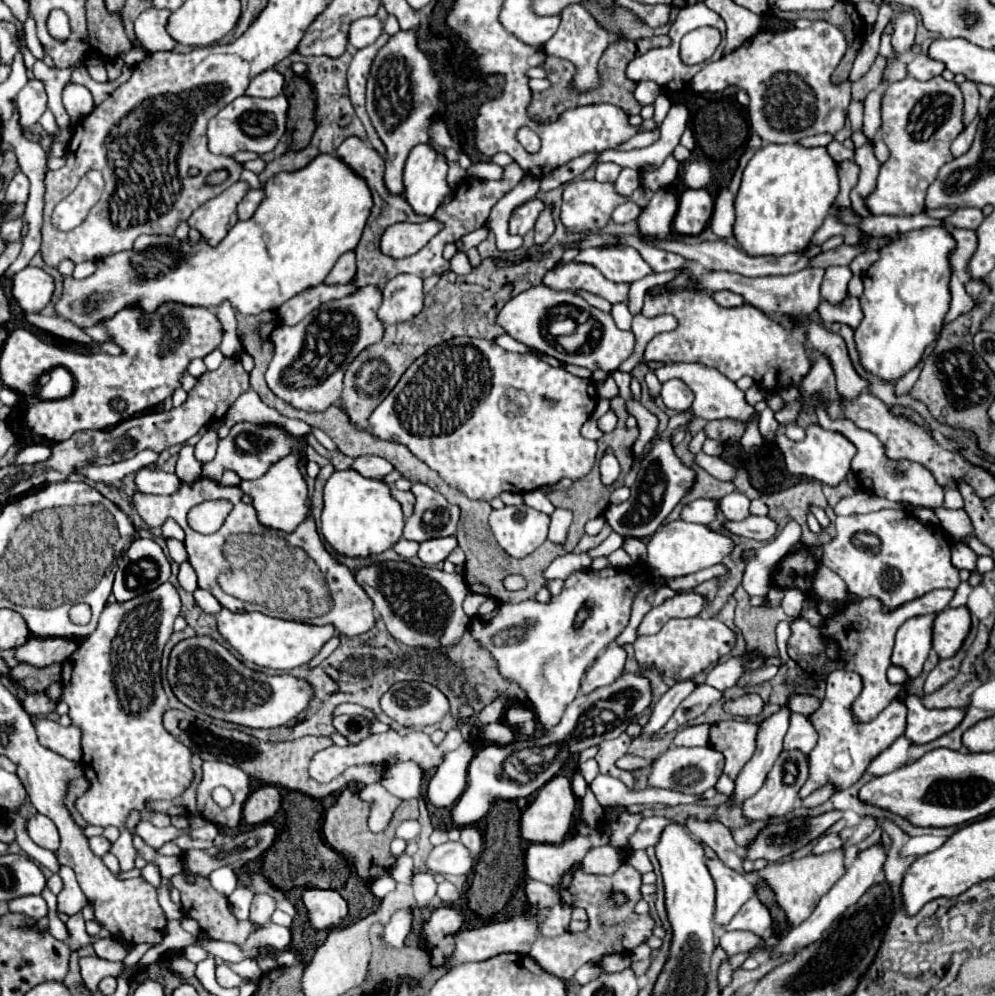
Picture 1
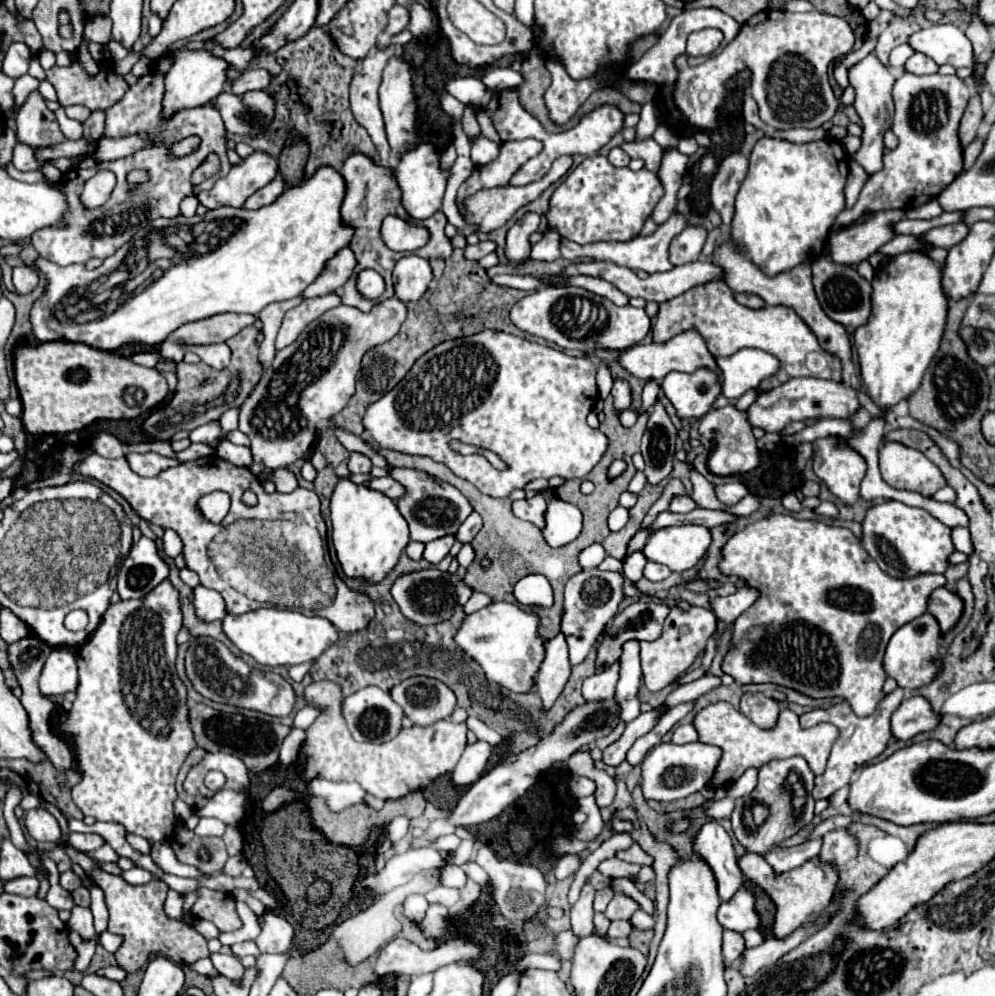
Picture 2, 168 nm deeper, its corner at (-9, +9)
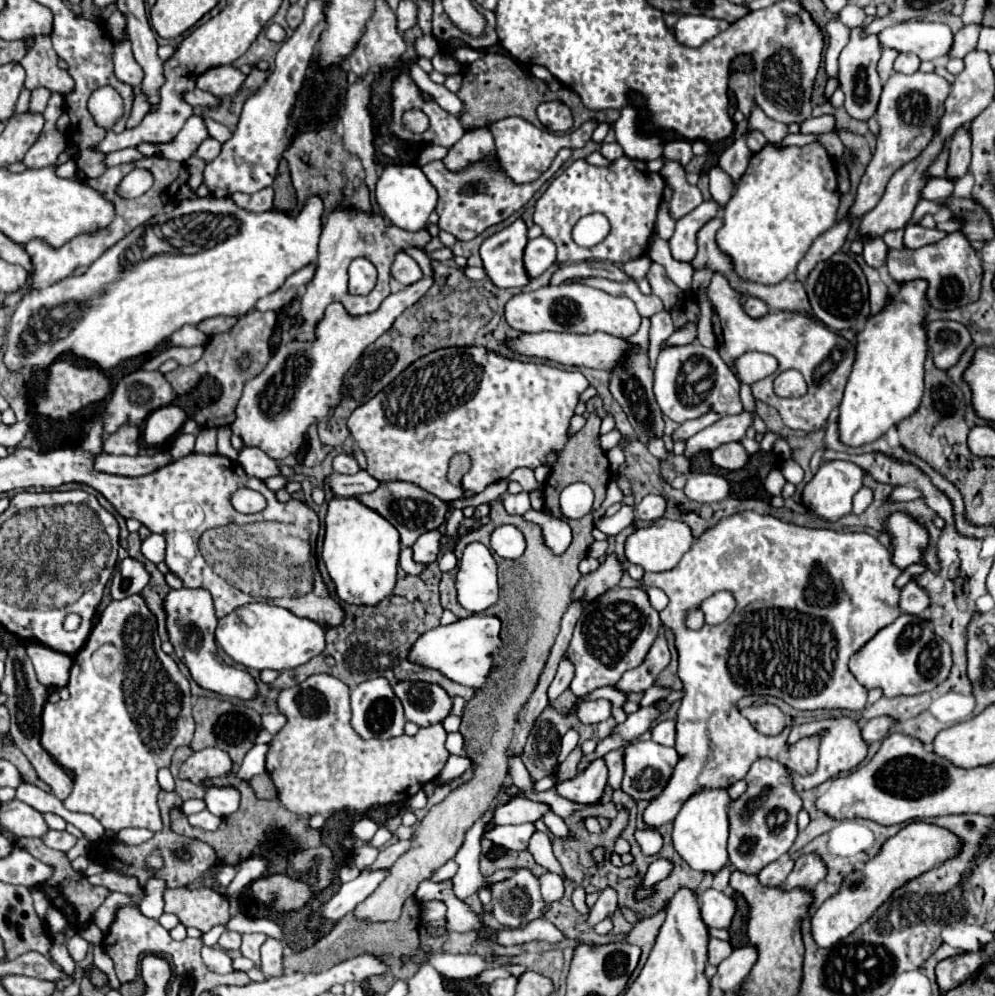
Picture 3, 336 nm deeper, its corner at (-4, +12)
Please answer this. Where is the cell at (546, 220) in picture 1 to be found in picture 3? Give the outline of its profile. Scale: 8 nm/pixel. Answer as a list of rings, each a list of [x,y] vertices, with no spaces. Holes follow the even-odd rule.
[[[547,237],[531,239],[525,247],[523,263],[529,279],[537,279],[555,263],[555,243],[551,243]]]

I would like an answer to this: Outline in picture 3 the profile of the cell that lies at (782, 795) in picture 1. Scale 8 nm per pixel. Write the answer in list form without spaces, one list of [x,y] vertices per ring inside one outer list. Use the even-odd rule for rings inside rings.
[[[773,759],[755,761],[745,775],[745,781],[747,793],[741,799],[731,801],[731,833],[727,841],[727,851],[733,869],[755,875],[765,865],[777,861],[791,849],[797,837],[797,813],[801,811],[801,797],[795,793],[785,765]]]

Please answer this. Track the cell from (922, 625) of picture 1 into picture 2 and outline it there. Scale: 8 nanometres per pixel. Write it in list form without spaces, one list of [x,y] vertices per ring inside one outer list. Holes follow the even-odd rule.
[[[930,612],[904,624],[902,628],[898,628],[888,642],[886,656],[884,656],[884,666],[886,666],[888,676],[894,676],[898,686],[908,688],[908,690],[916,690],[916,688],[932,682],[936,672],[940,670],[940,662],[942,662],[940,638],[942,638],[940,626]]]

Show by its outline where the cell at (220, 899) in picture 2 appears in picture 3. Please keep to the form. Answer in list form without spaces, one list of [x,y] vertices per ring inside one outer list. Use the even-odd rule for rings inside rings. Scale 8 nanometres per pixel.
[[[165,889],[165,913],[173,913],[185,927],[207,933],[211,927],[229,921],[227,897],[213,889]]]

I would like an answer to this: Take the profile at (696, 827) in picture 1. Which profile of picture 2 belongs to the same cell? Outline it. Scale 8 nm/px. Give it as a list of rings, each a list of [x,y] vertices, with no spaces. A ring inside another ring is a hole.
[[[746,852],[744,856],[740,856],[738,866],[752,882],[756,882],[760,888],[764,888],[766,894],[774,900],[774,904],[776,904],[774,936],[776,938],[786,938],[796,928],[800,928],[804,922],[812,920],[812,916],[818,914],[828,904],[828,900],[834,896],[834,890],[836,890],[838,878],[840,878],[838,866],[830,864],[830,862],[820,862],[818,856],[790,872],[780,872],[780,874],[774,872],[774,868],[764,860],[764,856],[754,854],[754,852]]]

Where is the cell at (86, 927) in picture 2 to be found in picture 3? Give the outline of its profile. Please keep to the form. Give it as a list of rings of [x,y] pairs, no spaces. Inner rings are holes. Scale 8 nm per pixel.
[[[75,935],[75,937],[71,937],[71,939],[67,941],[67,951],[69,951],[69,955],[71,955],[71,959],[73,959],[75,963],[79,963],[79,961],[85,959],[87,949],[89,949],[89,943],[87,943],[83,937],[79,937],[79,935]]]

